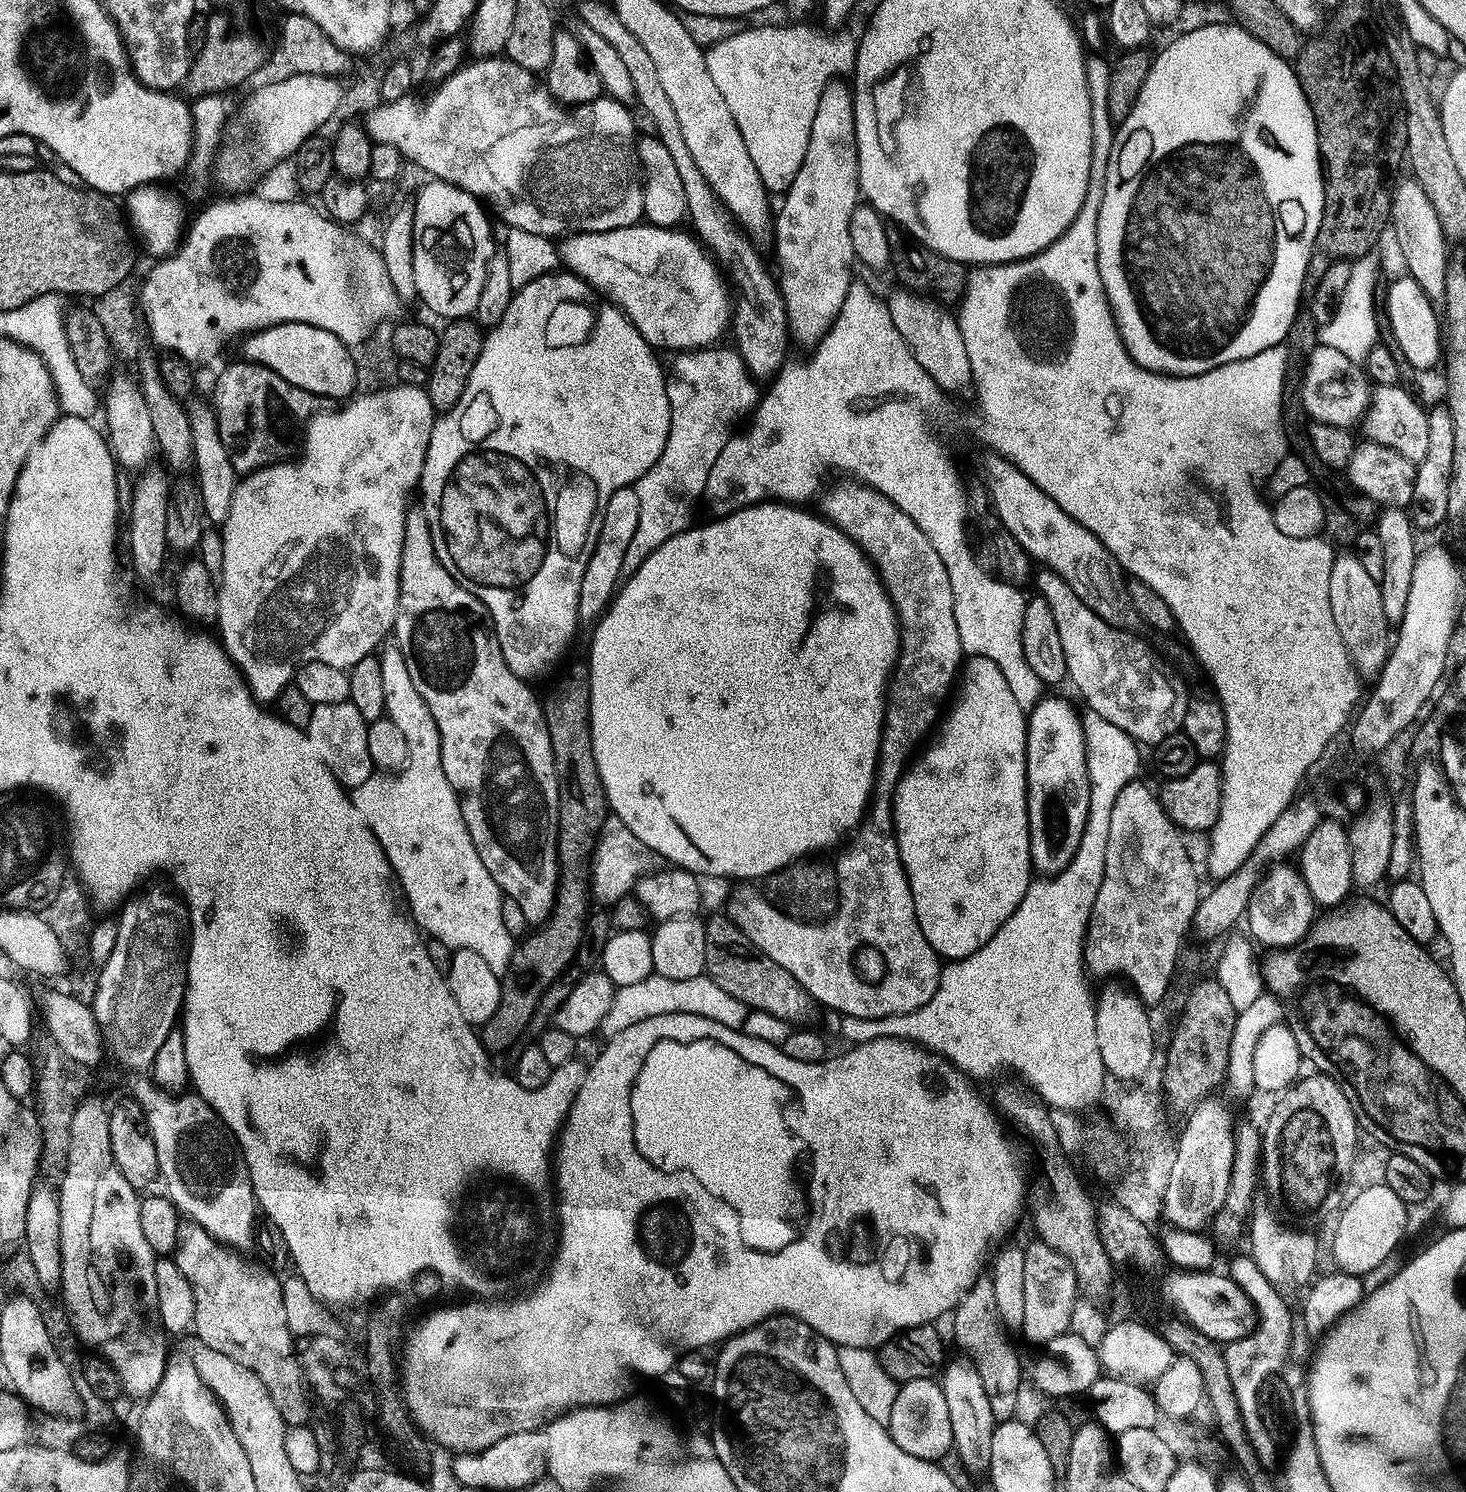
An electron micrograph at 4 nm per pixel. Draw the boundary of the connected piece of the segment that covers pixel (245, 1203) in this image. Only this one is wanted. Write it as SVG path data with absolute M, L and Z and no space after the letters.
M136 1077L131 1081L129 1093L140 1106L141 1115L147 1133L154 1137L157 1154L159 1179L168 1190L173 1206L181 1217L187 1218L191 1223L202 1226L206 1234L213 1236L219 1244L233 1250L252 1248L258 1227L258 1205L256 1195L248 1186L248 1179L244 1173L242 1162L238 1158L238 1150L232 1139L226 1134L222 1124L209 1108L203 1106L203 1101L190 1094L165 1094L154 1087L149 1077Z

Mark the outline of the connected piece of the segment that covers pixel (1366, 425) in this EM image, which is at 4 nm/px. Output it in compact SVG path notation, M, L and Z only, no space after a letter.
M1372 378L1367 381L1365 389L1365 406L1356 417L1354 435L1361 445L1370 448L1382 448L1402 458L1402 462L1410 462L1410 466L1420 469L1426 462L1426 454L1430 454L1430 430L1425 409L1420 409L1420 404L1404 388L1386 386L1386 382Z

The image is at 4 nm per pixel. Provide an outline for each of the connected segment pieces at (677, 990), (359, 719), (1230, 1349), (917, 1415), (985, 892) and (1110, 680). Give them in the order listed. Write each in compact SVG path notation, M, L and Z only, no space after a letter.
M657 974L650 982L634 982L627 985L624 997L613 1015L610 1032L613 1037L634 1030L634 1026L642 1026L642 1022L650 1022L650 1018L662 1018L662 1014L698 1014L702 1018L710 1018L710 1022L718 1022L718 1026L740 1029L744 1021L746 1009L734 998L722 994L718 986L714 986L703 975L680 979L677 976Z
M346 695L334 700L318 700L310 710L310 722L306 726L312 745L328 764L337 782L345 790L359 790L366 787L374 775L370 750L366 750L366 714L352 696Z
M1272 1304L1261 1311L1255 1328L1246 1336L1237 1340L1227 1341L1223 1349L1226 1367L1230 1374L1231 1385L1237 1398L1238 1410L1241 1412L1242 1422L1245 1424L1249 1442L1254 1446L1260 1463L1272 1466L1276 1460L1276 1444L1272 1441L1273 1433L1258 1416L1258 1390L1267 1379L1277 1375L1279 1369L1288 1360L1288 1351L1292 1348L1292 1316L1284 1308Z
M914 1378L897 1387L890 1422L886 1427L904 1453L923 1460L941 1461L941 1457L953 1449L950 1410L947 1409L945 1392L934 1378Z
M972 656L967 661L962 672L962 683L959 685L958 699L955 704L956 713L953 714L952 721L948 725L946 725L947 723L943 725L944 733L936 741L933 739L919 749L918 755L900 773L900 777L894 782L888 795L888 813L892 823L896 851L902 857L903 863L914 881L918 914L922 918L922 926L926 930L930 942L934 942L934 946L938 946L940 953L948 960L957 960L966 958L970 954L978 954L990 942L994 942L994 938L998 938L998 934L1002 934L1006 922L1010 922L1010 918L1014 918L1014 914L1018 914L1018 910L1026 902L1028 893L1034 884L1032 863L1028 857L1028 751L1034 731L1033 725L1031 723L1028 725L1029 709L1022 706L1018 694L1014 691L1014 684L1010 682L1010 676L1006 674L1002 666L999 666L994 658L985 656Z
M1067 594L1061 597L1060 610L1058 606L1058 627L1066 645L1071 671L1074 674L1076 671L1076 680L1084 691L1081 692L1083 699L1089 700L1094 710L1098 710L1098 714L1102 714L1102 718L1110 722L1110 726L1118 726L1122 734L1134 738L1141 746L1155 746L1166 742L1166 738L1181 735L1190 707L1189 692L1157 661L1146 645L1137 643L1128 635L1111 628L1099 614L1090 610L1090 606L1086 606L1086 602L1082 602L1078 597Z

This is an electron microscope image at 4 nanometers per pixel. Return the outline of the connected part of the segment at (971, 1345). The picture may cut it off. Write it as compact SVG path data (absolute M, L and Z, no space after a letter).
M991 1279L976 1280L972 1289L956 1305L950 1319L952 1319L952 1332L956 1335L957 1346L964 1348L963 1355L970 1361L972 1368L978 1370L978 1378L982 1378L982 1386L986 1389L986 1398L990 1398L990 1410L995 1414L997 1421L1013 1419L1017 1415L1016 1403L1020 1400L1020 1360L1016 1357L1011 1342L1008 1341L1009 1333L1003 1322L1000 1321Z

